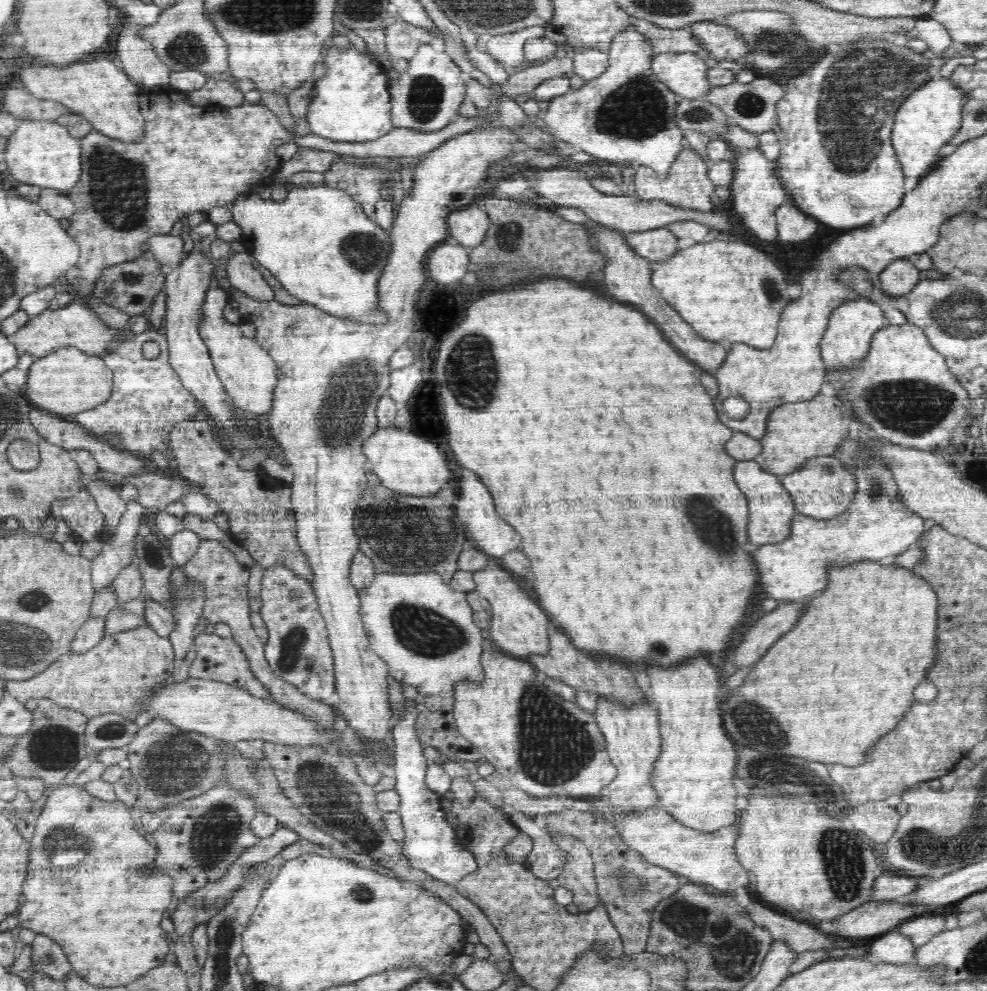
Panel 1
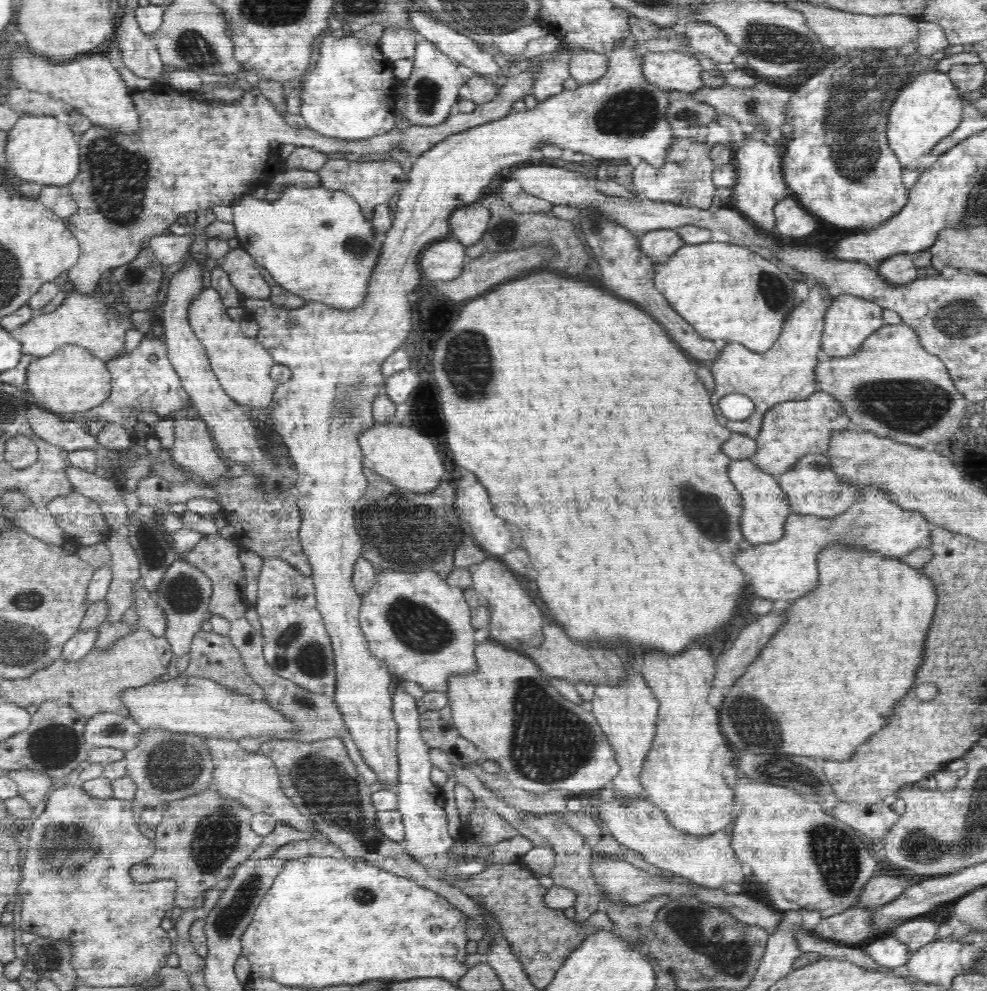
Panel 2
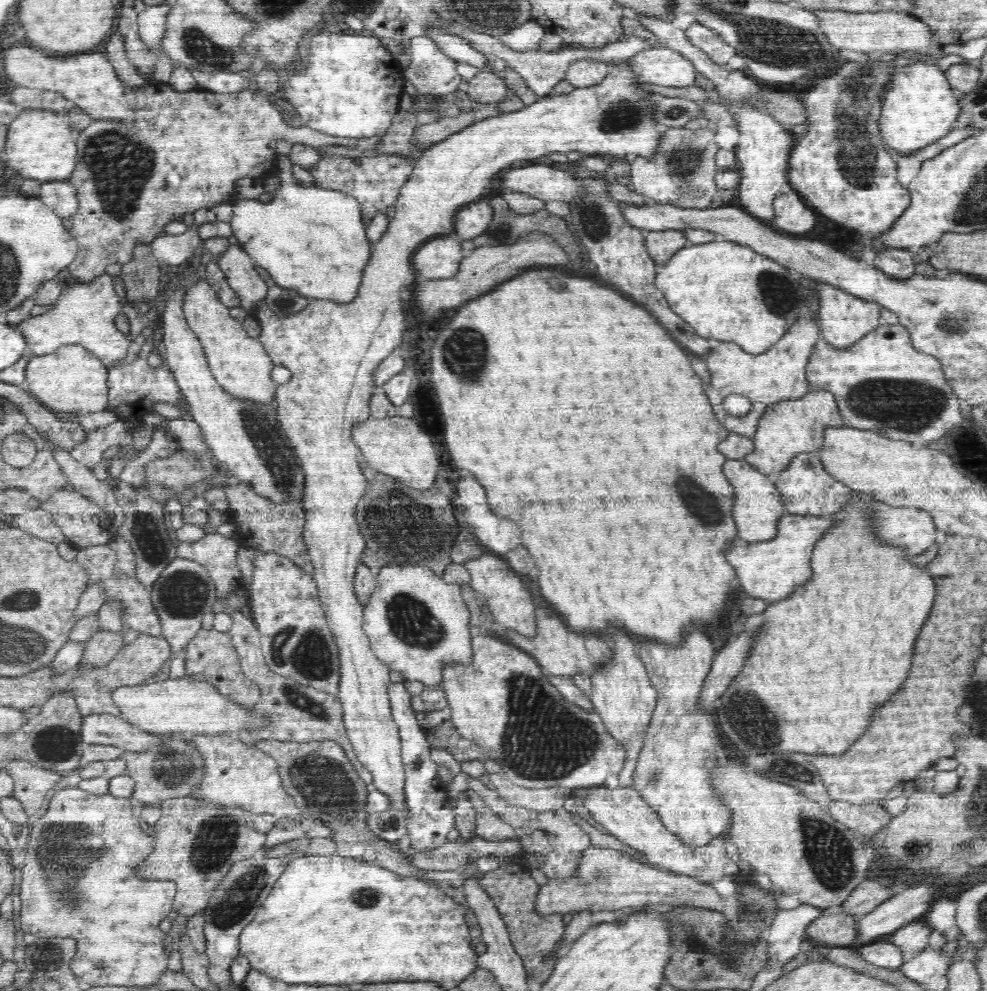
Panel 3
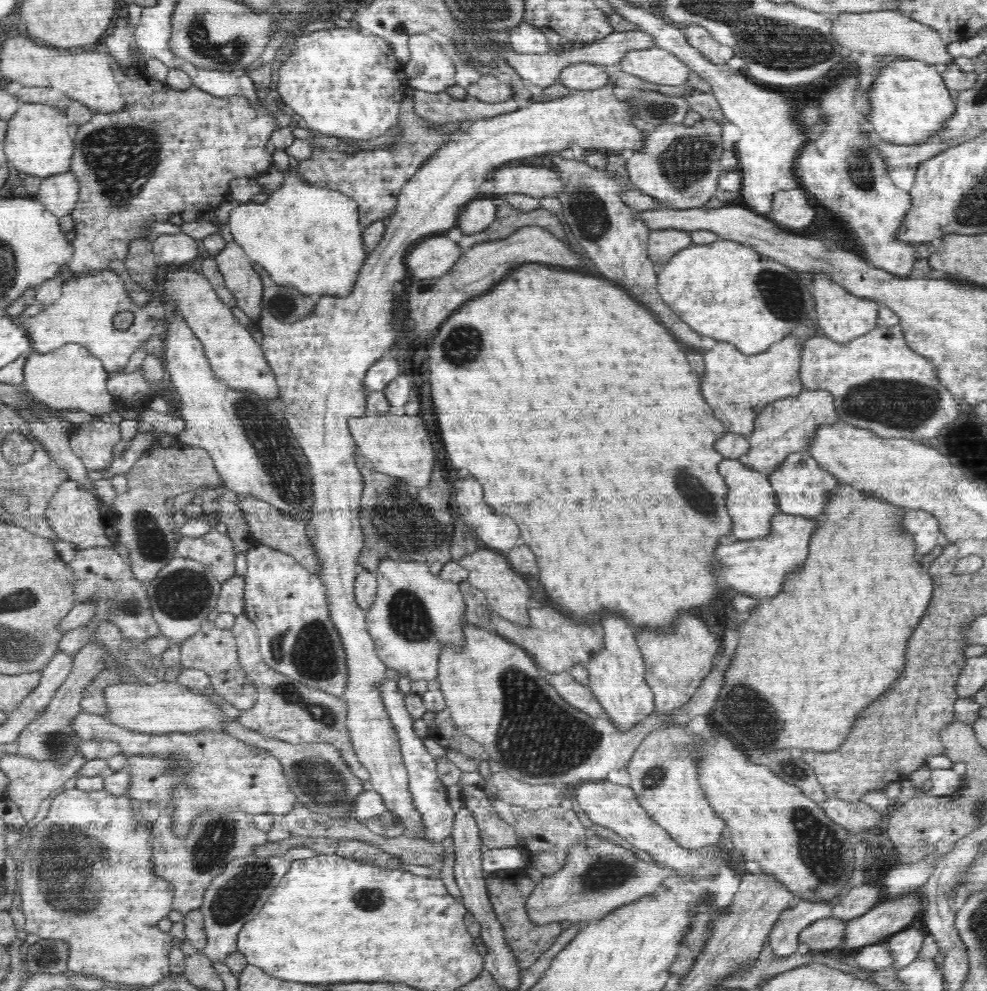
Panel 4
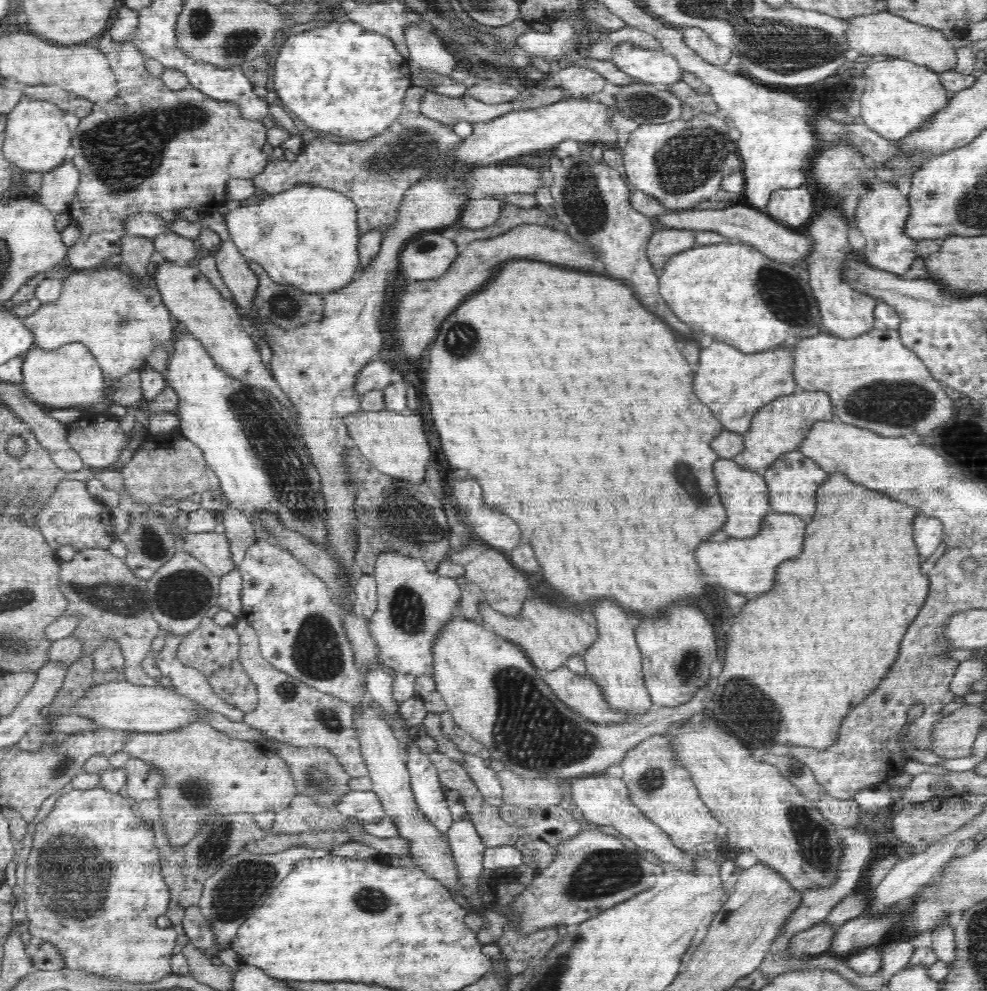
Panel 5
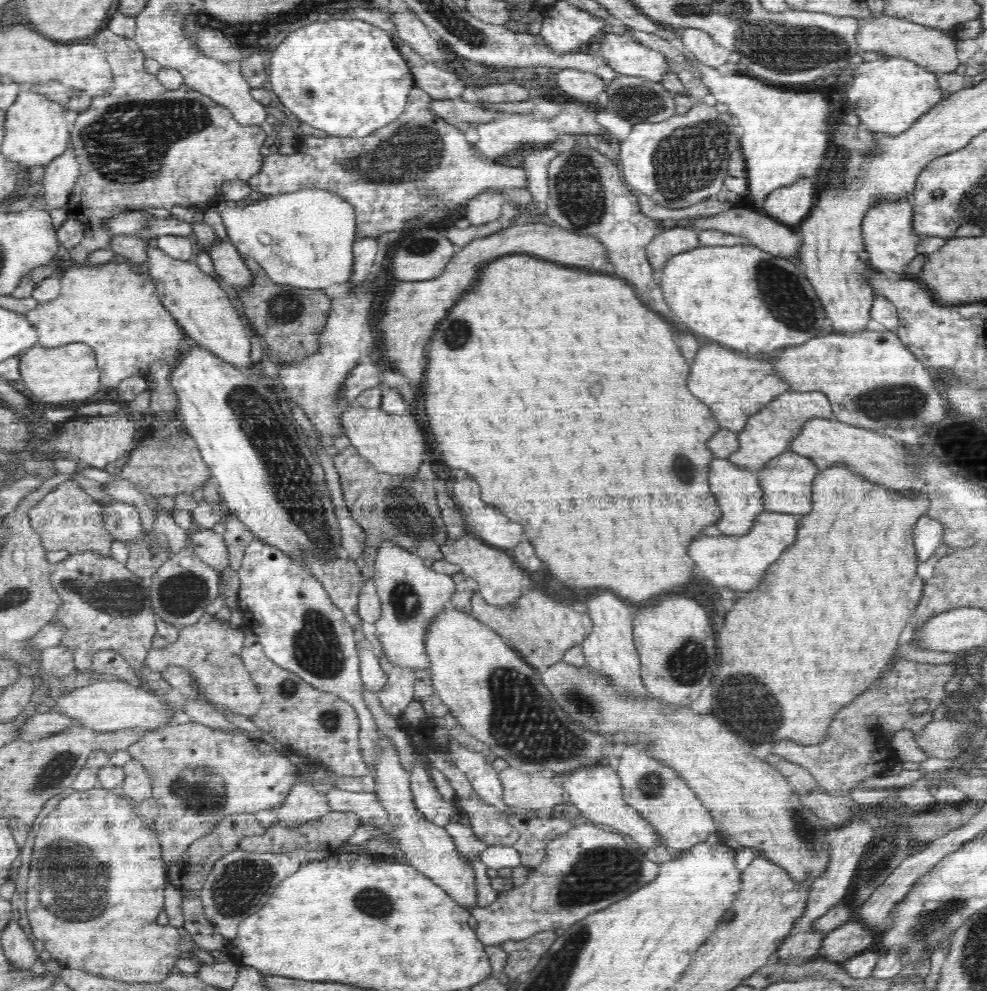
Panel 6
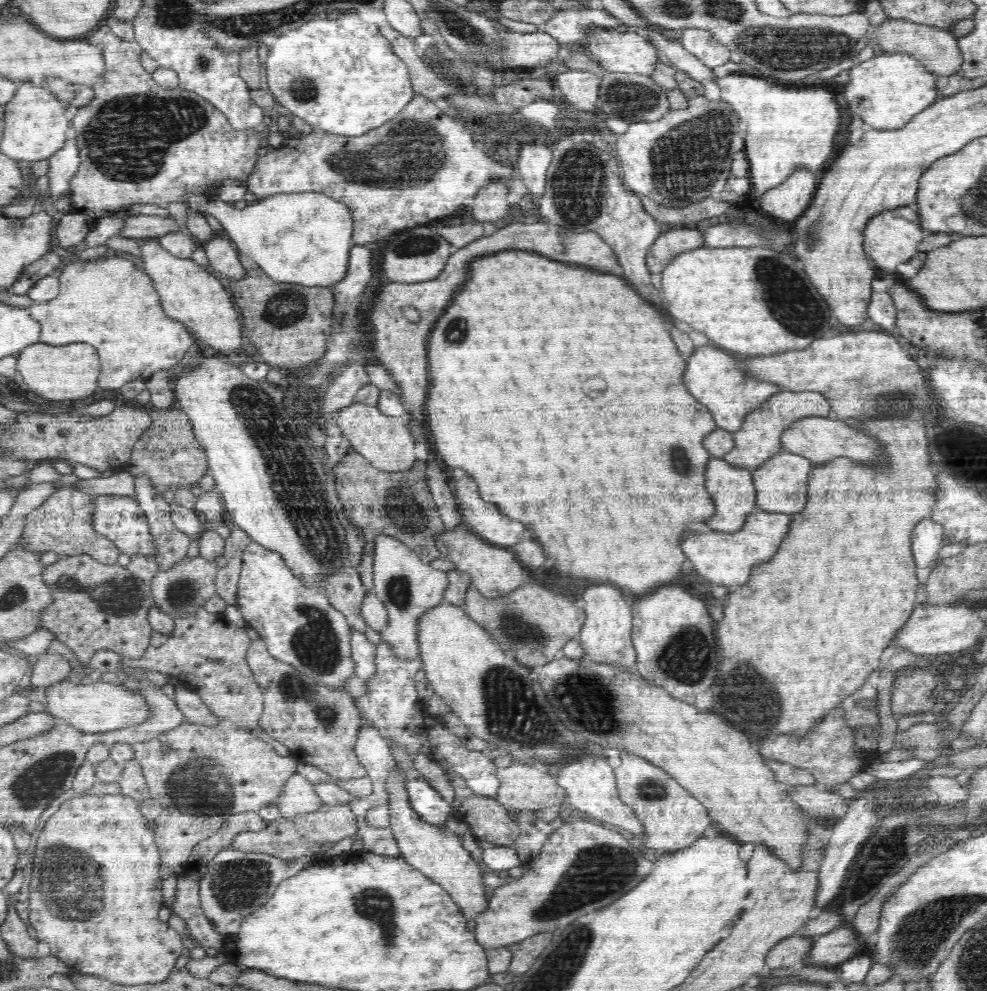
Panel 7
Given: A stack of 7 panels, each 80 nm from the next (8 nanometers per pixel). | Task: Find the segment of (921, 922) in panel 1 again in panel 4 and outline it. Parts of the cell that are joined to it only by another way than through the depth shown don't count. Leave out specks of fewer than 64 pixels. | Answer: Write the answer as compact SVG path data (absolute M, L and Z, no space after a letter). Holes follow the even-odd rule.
M912 926L894 933L888 943L892 955L892 970L901 970L915 962L922 948L923 937L927 935L923 928Z

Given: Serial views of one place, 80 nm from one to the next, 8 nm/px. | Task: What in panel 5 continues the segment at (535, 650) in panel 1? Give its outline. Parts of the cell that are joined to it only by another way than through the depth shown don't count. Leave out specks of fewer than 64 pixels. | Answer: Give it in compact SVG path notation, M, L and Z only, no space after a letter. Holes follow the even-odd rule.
M475 539L458 552L451 549L449 560L465 568L465 577L484 591L486 603L493 610L506 616L523 615L524 602L531 597L531 590L525 573L514 568L506 554Z

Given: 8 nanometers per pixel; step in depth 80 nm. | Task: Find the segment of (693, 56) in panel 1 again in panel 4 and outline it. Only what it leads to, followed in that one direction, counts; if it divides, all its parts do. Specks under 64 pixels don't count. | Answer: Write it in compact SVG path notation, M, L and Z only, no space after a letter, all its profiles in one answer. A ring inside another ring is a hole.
M658 45L647 50L630 50L619 63L622 71L642 80L678 86L687 82L690 69L678 57Z

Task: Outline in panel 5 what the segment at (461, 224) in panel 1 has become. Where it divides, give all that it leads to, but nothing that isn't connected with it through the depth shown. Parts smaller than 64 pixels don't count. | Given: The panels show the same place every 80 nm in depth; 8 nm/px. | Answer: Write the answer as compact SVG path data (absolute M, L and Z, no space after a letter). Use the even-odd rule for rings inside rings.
M495 195L469 199L459 221L470 230L493 225L501 214L500 206L502 205L503 198Z

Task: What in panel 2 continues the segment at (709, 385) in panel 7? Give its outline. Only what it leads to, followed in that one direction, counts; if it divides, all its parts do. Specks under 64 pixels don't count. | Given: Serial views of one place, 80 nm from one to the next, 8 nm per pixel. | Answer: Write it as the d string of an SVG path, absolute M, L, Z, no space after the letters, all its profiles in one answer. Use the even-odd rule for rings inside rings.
M816 284L810 288L810 296L798 308L794 308L792 316L786 320L780 340L772 350L764 354L754 354L746 350L742 344L728 344L724 350L707 365L715 380L715 389L709 393L717 421L732 432L755 438L760 432L766 411L781 402L799 401L814 394L816 389L814 367L821 358L821 340L824 330L825 312L835 296L824 284ZM727 394L744 394L754 402L754 410L746 420L730 420L718 411L719 400Z

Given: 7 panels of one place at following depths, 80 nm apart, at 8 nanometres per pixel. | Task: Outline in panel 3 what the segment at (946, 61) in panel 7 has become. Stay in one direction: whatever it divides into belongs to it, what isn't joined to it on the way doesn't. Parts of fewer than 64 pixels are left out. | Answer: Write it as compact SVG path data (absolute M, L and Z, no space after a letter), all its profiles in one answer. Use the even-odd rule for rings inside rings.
M818 10L812 11L818 18L821 32L826 35L828 41L837 49L856 51L871 54L878 52L902 53L912 51L930 57L935 62L942 59L938 56L943 51L938 43L932 41L931 29L916 17L906 13L874 12L874 13L850 13L847 11Z

